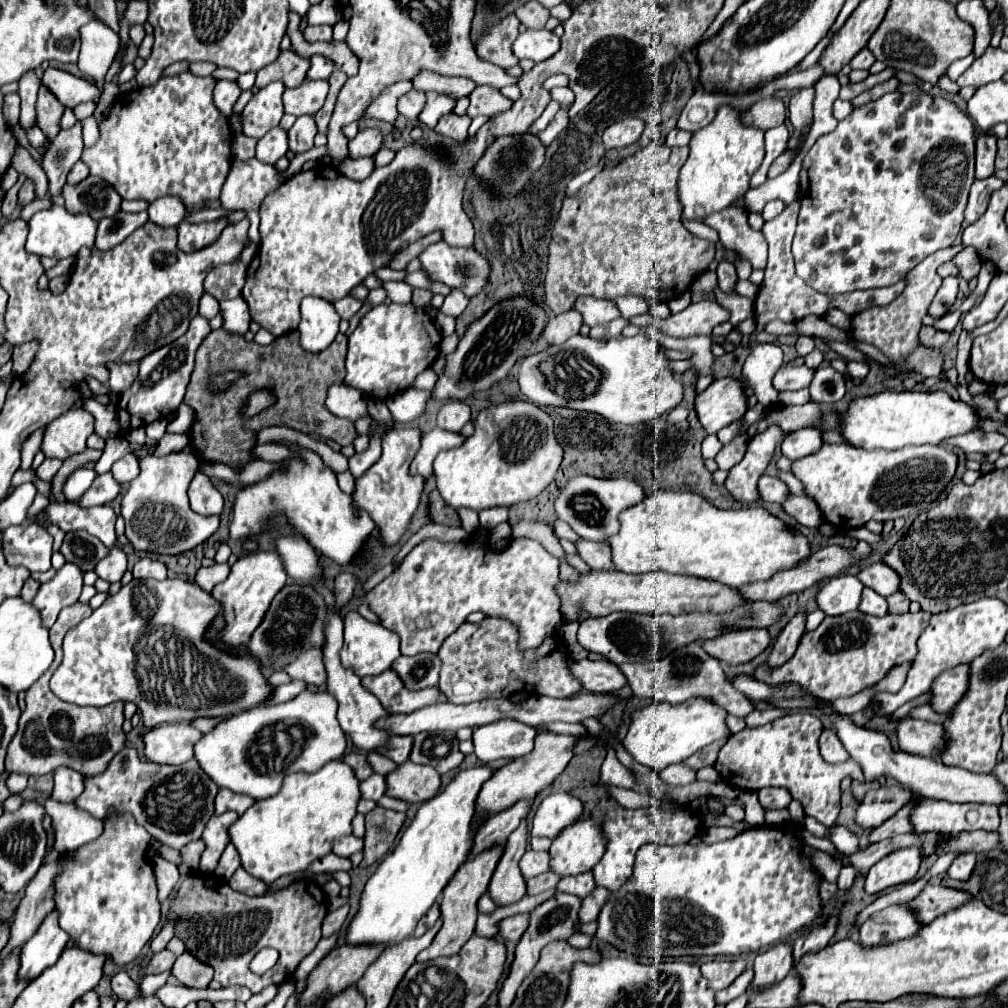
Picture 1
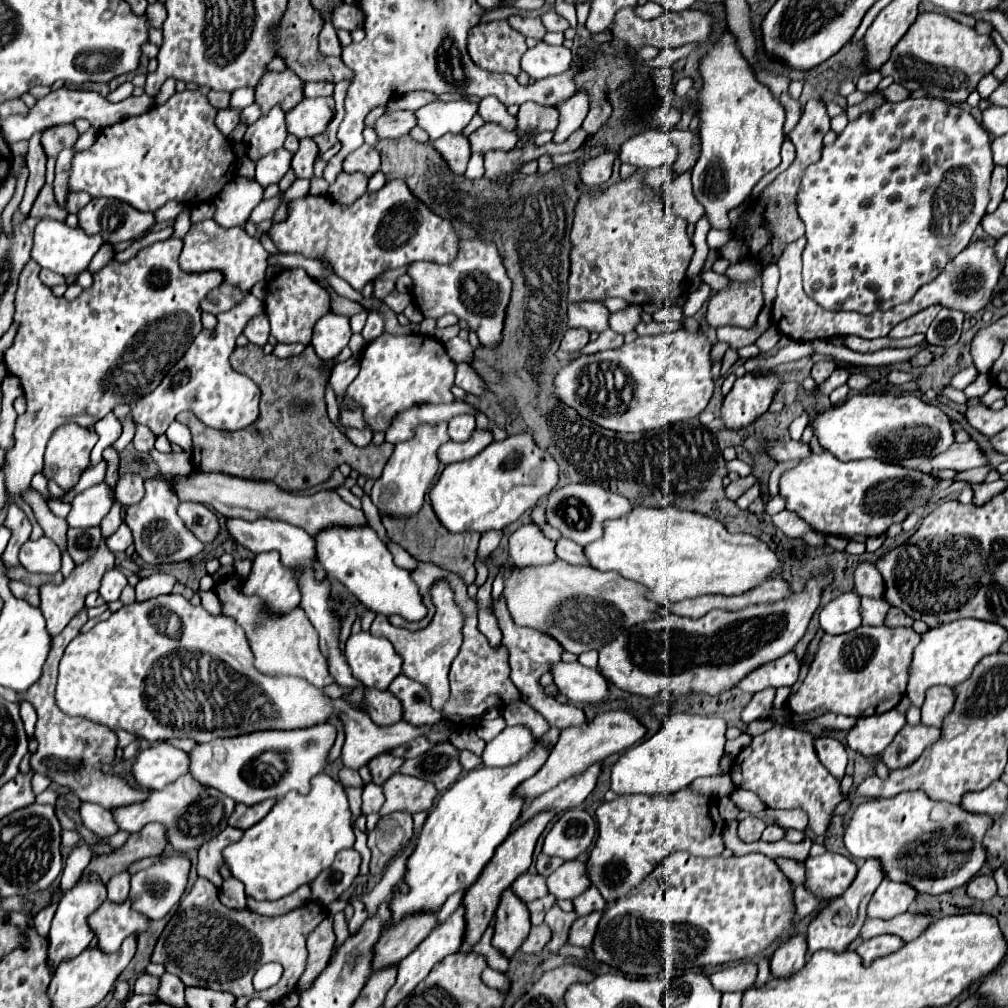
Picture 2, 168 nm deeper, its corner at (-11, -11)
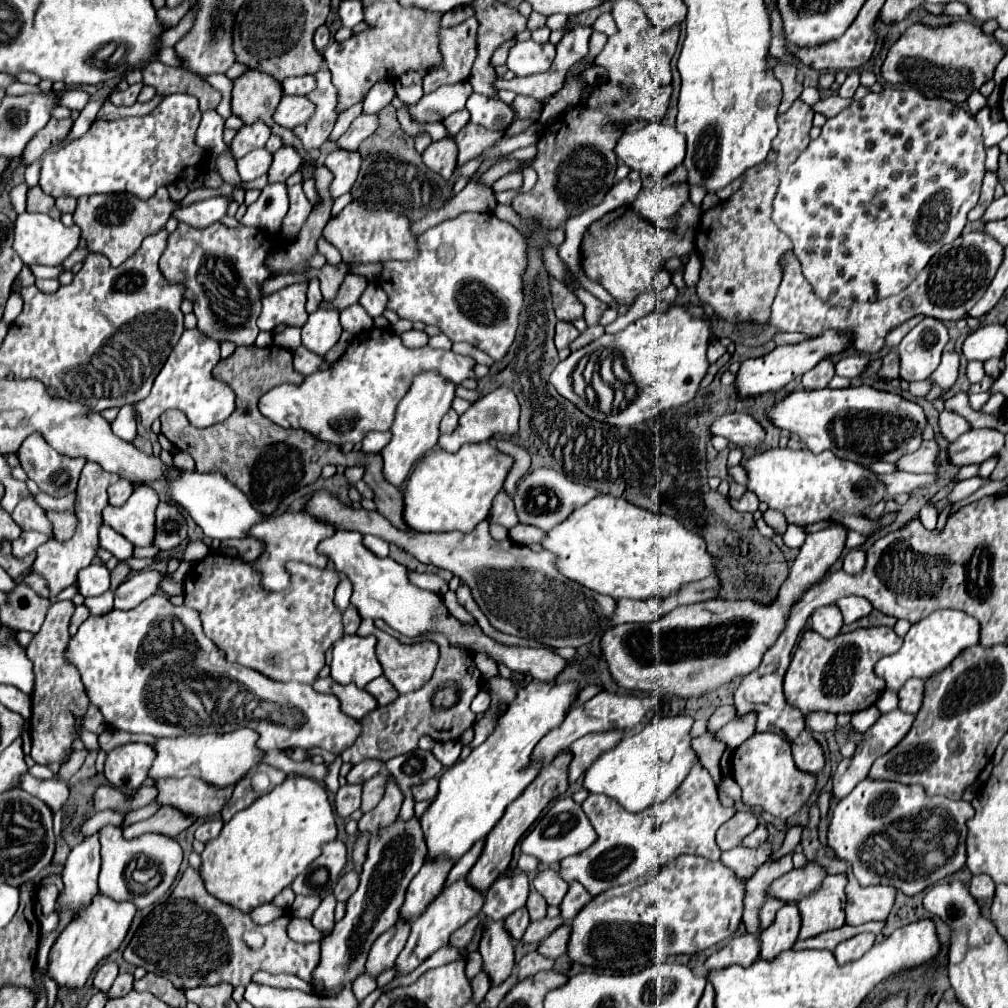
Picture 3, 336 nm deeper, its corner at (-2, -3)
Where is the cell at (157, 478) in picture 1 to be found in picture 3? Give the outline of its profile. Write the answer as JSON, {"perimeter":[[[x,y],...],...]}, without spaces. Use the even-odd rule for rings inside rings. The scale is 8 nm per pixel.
{"perimeter":[[[141,484],[133,490],[131,498],[123,506],[107,506],[103,510],[103,522],[113,526],[133,546],[153,546],[157,506],[159,494]]]}

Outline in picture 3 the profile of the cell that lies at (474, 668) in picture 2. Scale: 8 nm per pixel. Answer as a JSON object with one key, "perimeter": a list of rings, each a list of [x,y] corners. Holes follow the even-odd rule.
{"perimeter":[[[433,634],[431,638],[439,644],[439,650],[441,650],[439,664],[435,668],[433,678],[421,690],[403,694],[395,702],[387,706],[379,706],[375,712],[367,714],[361,720],[363,724],[361,736],[351,748],[347,748],[341,754],[343,762],[359,764],[361,760],[367,760],[367,758],[379,758],[387,762],[389,758],[415,750],[423,734],[429,734],[439,742],[459,740],[459,736],[473,726],[477,716],[471,712],[469,706],[471,706],[471,700],[481,690],[483,676],[479,668],[475,666],[473,656],[467,656],[467,652],[463,652],[461,648],[455,648],[455,644],[447,640],[447,636]]]}

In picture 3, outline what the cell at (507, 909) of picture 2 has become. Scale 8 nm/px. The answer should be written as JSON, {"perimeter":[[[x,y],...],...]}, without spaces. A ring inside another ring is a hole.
{"perimeter":[[[483,920],[483,934],[479,940],[479,954],[483,956],[483,970],[491,976],[493,984],[501,984],[515,966],[515,944],[507,930],[503,928],[503,920]]]}

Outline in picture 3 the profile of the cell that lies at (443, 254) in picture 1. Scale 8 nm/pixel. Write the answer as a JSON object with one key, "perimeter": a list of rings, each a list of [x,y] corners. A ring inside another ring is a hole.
{"perimeter":[[[463,212],[457,218],[423,232],[419,236],[419,248],[421,256],[415,260],[385,262],[379,282],[389,296],[387,308],[393,308],[401,318],[411,322],[421,320],[425,324],[435,324],[453,342],[469,342],[493,360],[501,360],[515,340],[517,320],[523,306],[521,274],[527,264],[527,244],[521,232],[491,212]]]}

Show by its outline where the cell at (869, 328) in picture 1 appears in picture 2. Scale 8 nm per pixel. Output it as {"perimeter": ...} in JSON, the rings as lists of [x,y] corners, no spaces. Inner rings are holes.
{"perimeter":[[[936,306],[926,308],[924,312],[918,312],[916,316],[912,316],[912,318],[908,318],[908,320],[900,322],[888,336],[892,339],[902,339],[906,338],[906,336],[912,336],[912,334],[916,334],[916,332],[924,334],[938,312],[940,312],[940,308],[936,308]]]}

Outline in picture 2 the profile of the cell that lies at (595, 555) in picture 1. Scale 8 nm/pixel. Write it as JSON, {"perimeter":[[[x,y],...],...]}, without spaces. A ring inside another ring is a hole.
{"perimeter":[[[558,538],[556,540],[556,548],[554,548],[556,556],[568,564],[584,564],[584,554],[582,554],[582,546],[568,540],[568,538]]]}

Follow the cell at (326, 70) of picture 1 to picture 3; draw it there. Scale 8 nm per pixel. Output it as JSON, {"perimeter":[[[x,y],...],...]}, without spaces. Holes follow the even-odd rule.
{"perimeter":[[[299,76],[299,78],[287,78],[283,80],[283,92],[285,94],[299,94],[307,96],[315,88],[315,76]]]}

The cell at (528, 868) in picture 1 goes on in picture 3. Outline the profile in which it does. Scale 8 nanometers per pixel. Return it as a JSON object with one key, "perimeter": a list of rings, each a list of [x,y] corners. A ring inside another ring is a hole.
{"perimeter":[[[525,872],[515,876],[501,876],[493,882],[487,892],[483,914],[491,920],[501,920],[513,914],[517,908],[525,906],[529,896],[529,878]]]}

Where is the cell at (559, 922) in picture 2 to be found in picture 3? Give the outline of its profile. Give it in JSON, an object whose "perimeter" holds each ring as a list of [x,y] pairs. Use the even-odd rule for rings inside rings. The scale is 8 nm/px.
{"perimeter":[[[531,890],[531,896],[527,900],[527,908],[529,908],[529,914],[535,918],[547,916],[547,902],[543,900],[543,896],[539,896],[537,890]]]}

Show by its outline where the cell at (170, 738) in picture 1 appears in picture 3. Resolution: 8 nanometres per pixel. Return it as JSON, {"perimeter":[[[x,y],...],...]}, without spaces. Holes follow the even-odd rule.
{"perimeter":[[[125,744],[109,752],[105,762],[105,776],[111,786],[133,792],[147,780],[147,768],[155,760],[155,748],[149,744]]]}

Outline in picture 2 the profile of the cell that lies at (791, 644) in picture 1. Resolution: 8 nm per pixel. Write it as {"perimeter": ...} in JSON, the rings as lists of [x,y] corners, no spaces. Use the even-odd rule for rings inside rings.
{"perimeter":[[[766,688],[764,692],[754,694],[754,696],[752,696],[752,700],[750,700],[750,704],[742,710],[740,720],[742,720],[744,724],[750,724],[750,722],[754,722],[760,714],[768,712],[768,708],[772,708],[774,694],[776,694],[776,692],[772,692],[772,688]]]}

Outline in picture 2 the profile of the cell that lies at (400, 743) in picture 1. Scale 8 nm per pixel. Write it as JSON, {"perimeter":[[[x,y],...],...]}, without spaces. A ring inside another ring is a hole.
{"perimeter":[[[380,754],[376,756],[368,768],[370,768],[370,774],[372,774],[372,782],[374,784],[384,784],[392,774],[398,772],[398,768],[402,766],[402,758],[396,758],[396,756],[390,756],[390,754]]]}

